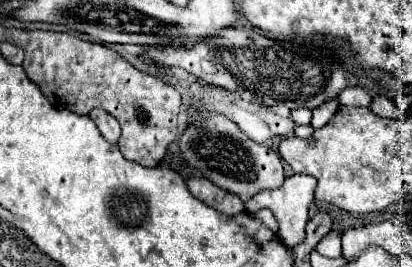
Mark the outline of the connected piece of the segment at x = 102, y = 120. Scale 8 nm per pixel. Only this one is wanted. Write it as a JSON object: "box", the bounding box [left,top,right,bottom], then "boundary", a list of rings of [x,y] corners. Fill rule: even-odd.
{"box":[92,110,120,144],"boundary":[[[94,110],[94,112],[92,112],[92,120],[96,122],[100,134],[102,134],[108,142],[112,142],[112,144],[118,142],[120,138],[120,124],[118,124],[108,112],[104,112],[104,110]]]}

